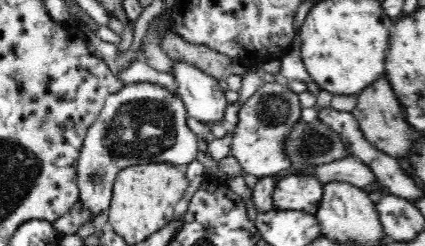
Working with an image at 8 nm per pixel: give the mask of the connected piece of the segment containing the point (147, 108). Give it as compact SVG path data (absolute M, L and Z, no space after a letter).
M150 81L125 84L106 98L101 112L87 130L77 166L80 199L92 216L109 208L115 176L121 170L141 164L169 164L185 169L197 161L199 142L187 124L187 116L185 103L177 92Z

